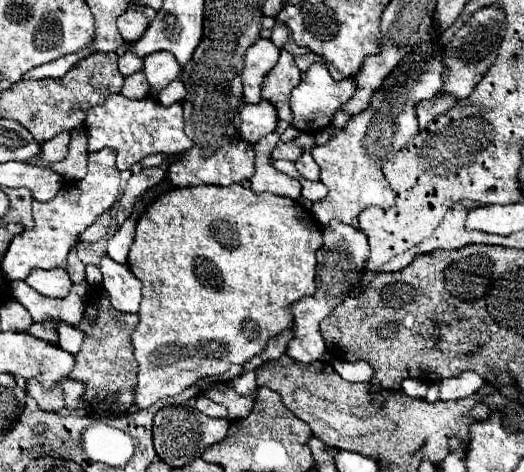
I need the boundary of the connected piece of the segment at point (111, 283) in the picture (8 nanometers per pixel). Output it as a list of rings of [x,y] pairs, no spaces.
[[[104,257],[100,263],[100,271],[104,275],[102,287],[108,293],[112,307],[124,313],[136,313],[140,307],[142,283],[130,273],[128,265],[120,265],[110,257]]]

